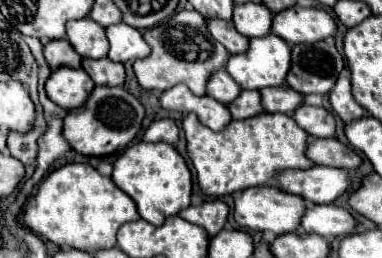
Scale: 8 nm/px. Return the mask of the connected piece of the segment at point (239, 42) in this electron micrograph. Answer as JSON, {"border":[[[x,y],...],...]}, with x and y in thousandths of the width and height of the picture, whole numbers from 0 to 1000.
{"border":[[[571,66],[545,74],[545,120],[602,205],[639,205],[649,190],[649,151],[618,120],[607,81],[586,81],[586,74],[571,74]]]}

